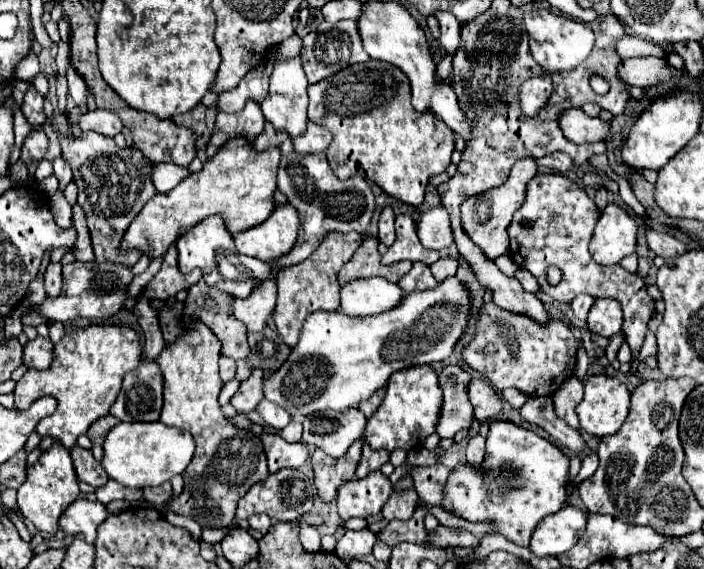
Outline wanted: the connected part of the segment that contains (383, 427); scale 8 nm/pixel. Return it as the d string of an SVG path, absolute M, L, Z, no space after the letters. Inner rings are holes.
M412 366L398 370L390 376L386 396L380 408L372 414L366 426L366 442L372 450L412 450L424 444L424 440L436 432L436 422L442 406L442 390L438 386L438 374L430 366Z

